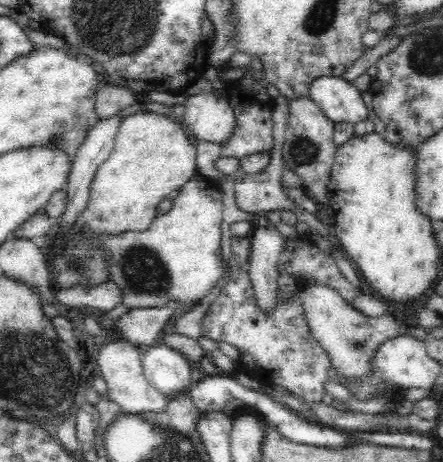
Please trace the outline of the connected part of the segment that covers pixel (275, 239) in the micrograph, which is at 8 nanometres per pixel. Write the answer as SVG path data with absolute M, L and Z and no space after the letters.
M276 225L268 228L255 226L252 230L249 277L254 289L258 308L270 316L278 306L278 259L286 239L280 235Z

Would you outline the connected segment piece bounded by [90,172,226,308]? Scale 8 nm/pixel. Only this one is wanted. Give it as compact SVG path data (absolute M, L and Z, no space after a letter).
M197 172L184 186L181 186L179 192L178 196L173 200L174 205L171 207L171 210L157 216L154 224L151 224L152 228L146 230L146 232L122 232L122 234L116 234L116 236L99 236L99 234L98 236L90 236L98 237L104 243L104 247L106 247L106 261L108 261L108 267L110 267L110 281L118 285L118 288L122 291L122 302L128 307L154 308L168 304L170 301L180 301L180 306L194 304L201 298L204 298L216 286L220 276L224 274L226 261L222 257L223 254L220 253L220 224L222 224L223 217L223 196L216 180L209 179Z

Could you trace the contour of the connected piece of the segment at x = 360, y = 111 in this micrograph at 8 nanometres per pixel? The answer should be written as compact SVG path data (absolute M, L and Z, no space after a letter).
M322 76L314 80L309 98L335 124L346 122L356 125L370 118L362 93L352 82L341 77Z

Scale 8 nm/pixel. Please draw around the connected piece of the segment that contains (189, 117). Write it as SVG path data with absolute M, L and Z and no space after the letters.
M208 92L186 99L183 117L192 136L219 145L233 136L236 117L226 96Z

